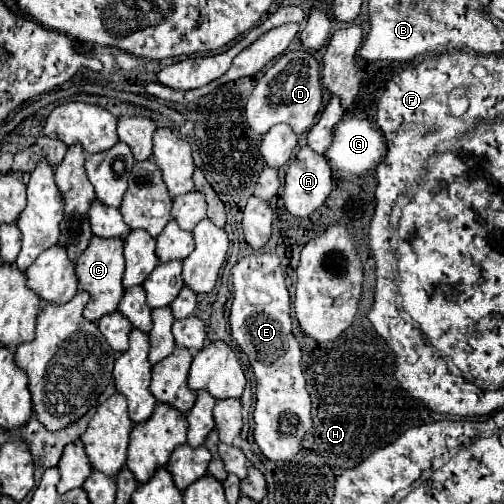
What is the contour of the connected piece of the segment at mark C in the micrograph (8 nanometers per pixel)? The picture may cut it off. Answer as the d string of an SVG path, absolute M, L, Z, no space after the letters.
M92 237L88 249L78 257L76 261L76 279L78 279L78 289L90 293L90 301L84 307L84 317L88 321L98 321L100 317L116 311L124 287L122 287L122 273L124 273L124 255L122 255L122 239L98 239Z

